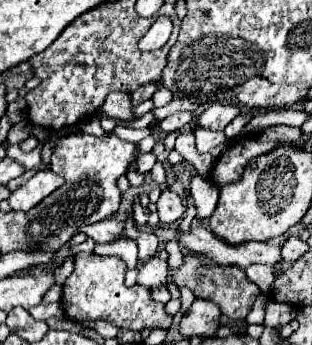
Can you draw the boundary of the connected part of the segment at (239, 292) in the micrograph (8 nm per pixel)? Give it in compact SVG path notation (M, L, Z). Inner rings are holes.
M188 254L184 256L184 264L180 268L168 268L168 274L174 278L176 286L188 286L196 298L204 298L204 300L212 300L220 306L220 312L224 316L228 316L232 322L244 322L246 314L250 312L252 304L256 302L260 288L252 282L248 282L246 274L242 268L236 266L218 266L218 264L204 264L200 260L200 256L196 254ZM198 268L206 268L204 274L198 272Z

